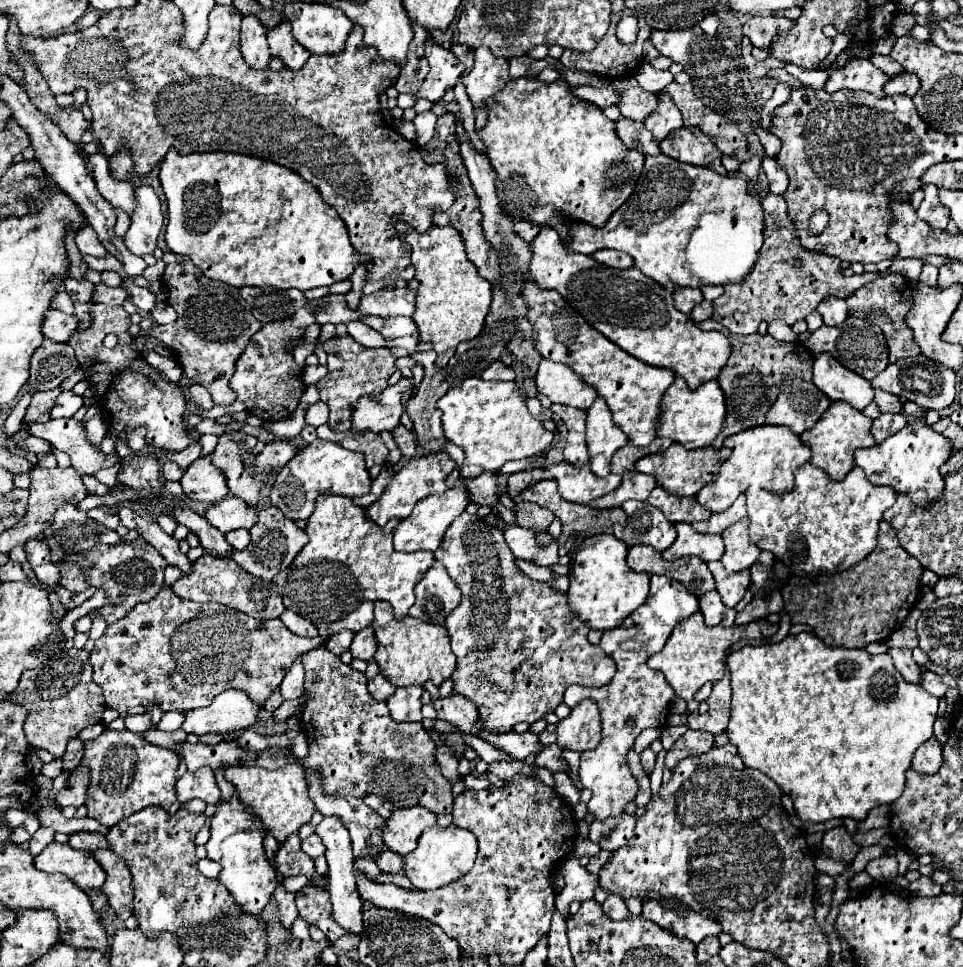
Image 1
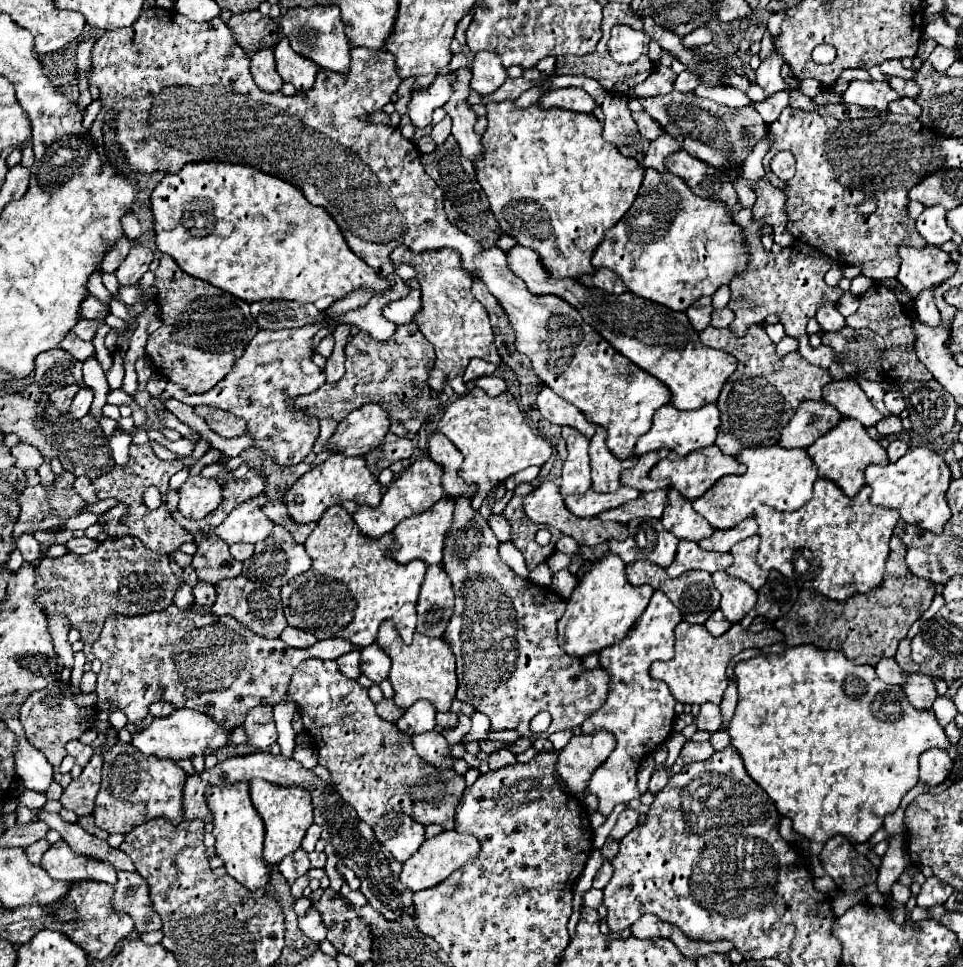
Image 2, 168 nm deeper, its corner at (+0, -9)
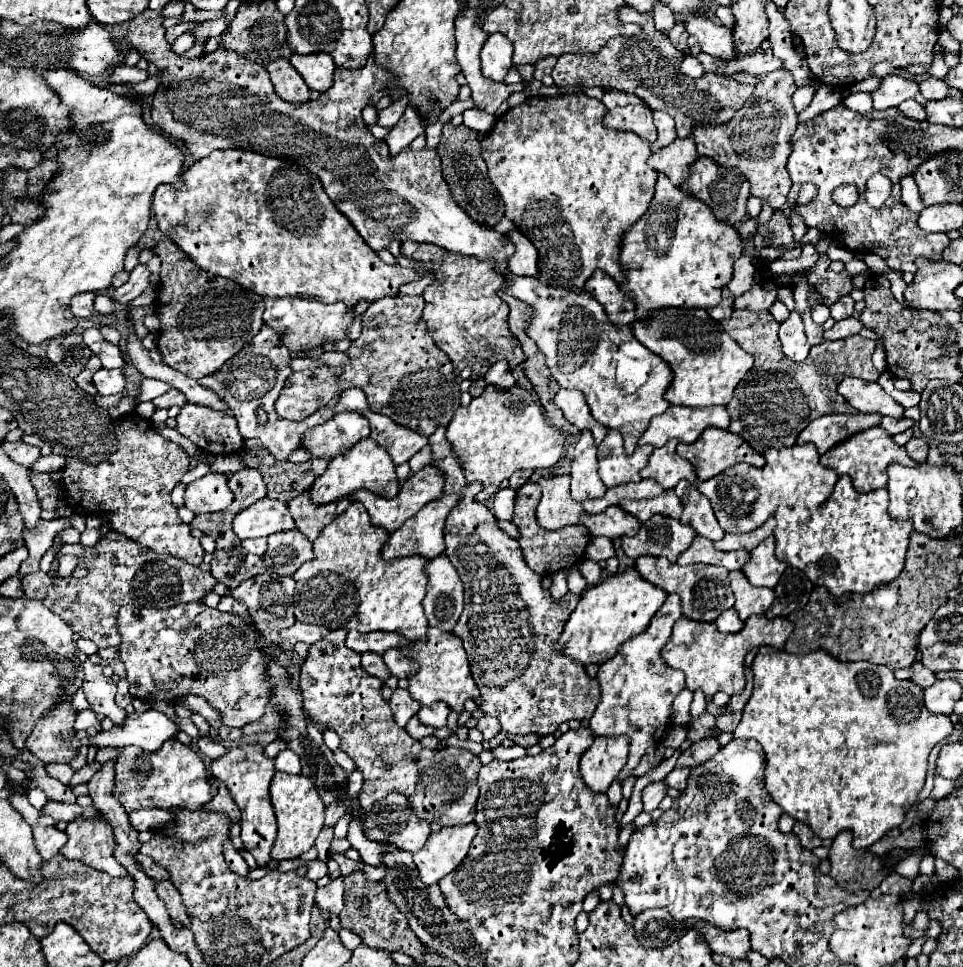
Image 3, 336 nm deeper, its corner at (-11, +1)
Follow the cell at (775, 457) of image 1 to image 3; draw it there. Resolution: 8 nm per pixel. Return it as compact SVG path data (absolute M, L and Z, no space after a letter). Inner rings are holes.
M809 443L769 449L765 451L765 459L767 465L763 469L737 463L717 477L697 483L697 489L711 501L715 517L725 533L749 533L761 527L779 505L817 509L829 499L839 479L833 469L827 469L819 463L819 453Z

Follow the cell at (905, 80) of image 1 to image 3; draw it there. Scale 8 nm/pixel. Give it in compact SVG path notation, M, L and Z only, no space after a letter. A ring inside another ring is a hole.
M913 99L903 101L897 109L899 109L905 117L909 117L909 119L915 119L915 121L925 121L925 109L923 109L917 101L913 101Z

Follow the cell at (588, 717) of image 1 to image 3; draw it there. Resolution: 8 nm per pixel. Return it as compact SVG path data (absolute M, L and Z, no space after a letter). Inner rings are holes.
M595 737L591 749L581 757L581 777L589 791L605 793L625 767L629 753L629 737Z

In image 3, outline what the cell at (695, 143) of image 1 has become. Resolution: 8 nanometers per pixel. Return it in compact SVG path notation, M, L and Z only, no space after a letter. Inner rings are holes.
M699 159L691 167L691 175L681 185L681 189L691 193L693 197L701 199L705 205L709 205L711 211L715 213L717 221L721 221L725 225L735 227L735 225L739 225L745 219L745 203L749 199L749 181L743 177L743 173L739 169L719 167L715 161Z

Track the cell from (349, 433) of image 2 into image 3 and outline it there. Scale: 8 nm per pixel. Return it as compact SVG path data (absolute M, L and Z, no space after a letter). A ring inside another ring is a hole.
M337 413L333 419L317 425L315 429L307 429L303 437L303 449L311 453L311 457L331 461L337 455L343 455L361 439L369 437L369 421L359 413Z

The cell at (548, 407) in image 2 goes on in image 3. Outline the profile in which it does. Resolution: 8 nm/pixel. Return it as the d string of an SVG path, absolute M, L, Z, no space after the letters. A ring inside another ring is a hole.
M561 389L557 395L555 395L555 403L561 407L565 419L575 425L579 431L583 429L589 429L595 437L595 445L599 445L605 435L607 435L607 429L597 425L597 421L593 421L591 413L589 413L589 407L585 403L585 397L581 391L567 391L567 389Z

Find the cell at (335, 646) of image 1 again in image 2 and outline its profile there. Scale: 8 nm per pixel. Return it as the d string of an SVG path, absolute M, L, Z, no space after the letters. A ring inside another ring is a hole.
M348 651L342 655L342 659L336 659L336 663L340 671L350 679L356 679L360 675L360 651Z

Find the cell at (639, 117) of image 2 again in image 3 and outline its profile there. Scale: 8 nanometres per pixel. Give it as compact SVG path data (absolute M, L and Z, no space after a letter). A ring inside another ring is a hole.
M653 111L653 119L655 119L657 131L659 131L659 137L653 143L653 149L661 149L665 145L671 145L677 139L673 117L669 113L663 113L663 111Z

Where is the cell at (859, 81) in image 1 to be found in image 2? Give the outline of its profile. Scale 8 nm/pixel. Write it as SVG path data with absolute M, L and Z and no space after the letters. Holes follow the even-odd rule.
M850 81L846 93L842 93L844 103L854 103L878 111L886 111L888 103L898 99L898 93L886 81Z

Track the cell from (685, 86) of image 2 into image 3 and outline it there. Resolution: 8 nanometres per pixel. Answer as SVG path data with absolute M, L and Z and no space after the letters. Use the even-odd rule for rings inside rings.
M701 52L697 55L697 59L701 61L701 65L705 67L707 73L721 73L725 77L731 77L733 73L745 72L751 73L751 75L767 75L775 69L783 69L783 61L777 59L775 55L747 55L729 61L729 63L721 63L707 55L707 53Z

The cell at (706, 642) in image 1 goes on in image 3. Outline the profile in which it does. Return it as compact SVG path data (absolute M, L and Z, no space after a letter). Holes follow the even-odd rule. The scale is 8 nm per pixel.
M753 615L745 621L745 627L739 633L725 635L717 629L715 623L697 623L691 619L677 619L673 625L673 633L669 643L663 647L663 661L685 673L687 689L697 691L703 689L705 695L713 697L717 691L725 691L727 695L737 695L745 689L745 655L753 647L773 647L783 649L787 637L793 633L793 623L785 617L767 619L765 615Z

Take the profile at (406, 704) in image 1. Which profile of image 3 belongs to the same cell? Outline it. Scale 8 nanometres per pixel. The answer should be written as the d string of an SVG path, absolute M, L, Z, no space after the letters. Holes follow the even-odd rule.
M433 703L429 707L421 707L421 711L417 713L417 717L421 719L423 725L435 727L435 729L445 727L447 715L449 715L449 707L445 703Z

